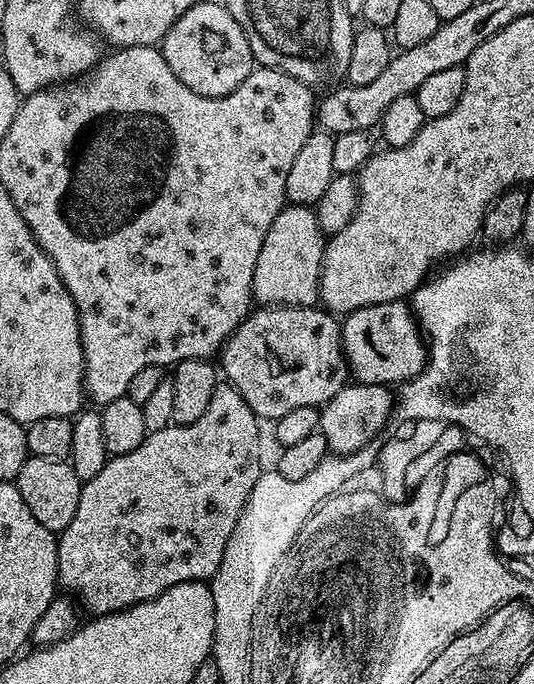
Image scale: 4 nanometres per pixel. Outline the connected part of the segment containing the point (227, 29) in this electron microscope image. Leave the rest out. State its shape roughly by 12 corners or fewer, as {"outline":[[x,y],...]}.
{"outline":[[197,2],[162,41],[178,82],[229,96],[252,72],[223,3]]}

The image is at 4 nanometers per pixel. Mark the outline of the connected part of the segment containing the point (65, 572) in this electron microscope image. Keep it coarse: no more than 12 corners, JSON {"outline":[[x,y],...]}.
{"outline":[[217,383],[83,481],[59,587],[93,617],[211,581],[261,421]]}

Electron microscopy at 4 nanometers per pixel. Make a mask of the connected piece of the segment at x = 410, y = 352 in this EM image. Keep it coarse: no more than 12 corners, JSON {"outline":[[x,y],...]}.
{"outline":[[404,300],[340,325],[351,379],[403,386],[430,364]]}

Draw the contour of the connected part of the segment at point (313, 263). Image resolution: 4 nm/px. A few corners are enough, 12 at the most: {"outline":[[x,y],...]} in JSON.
{"outline":[[288,204],[254,265],[260,306],[313,307],[326,237]]}

